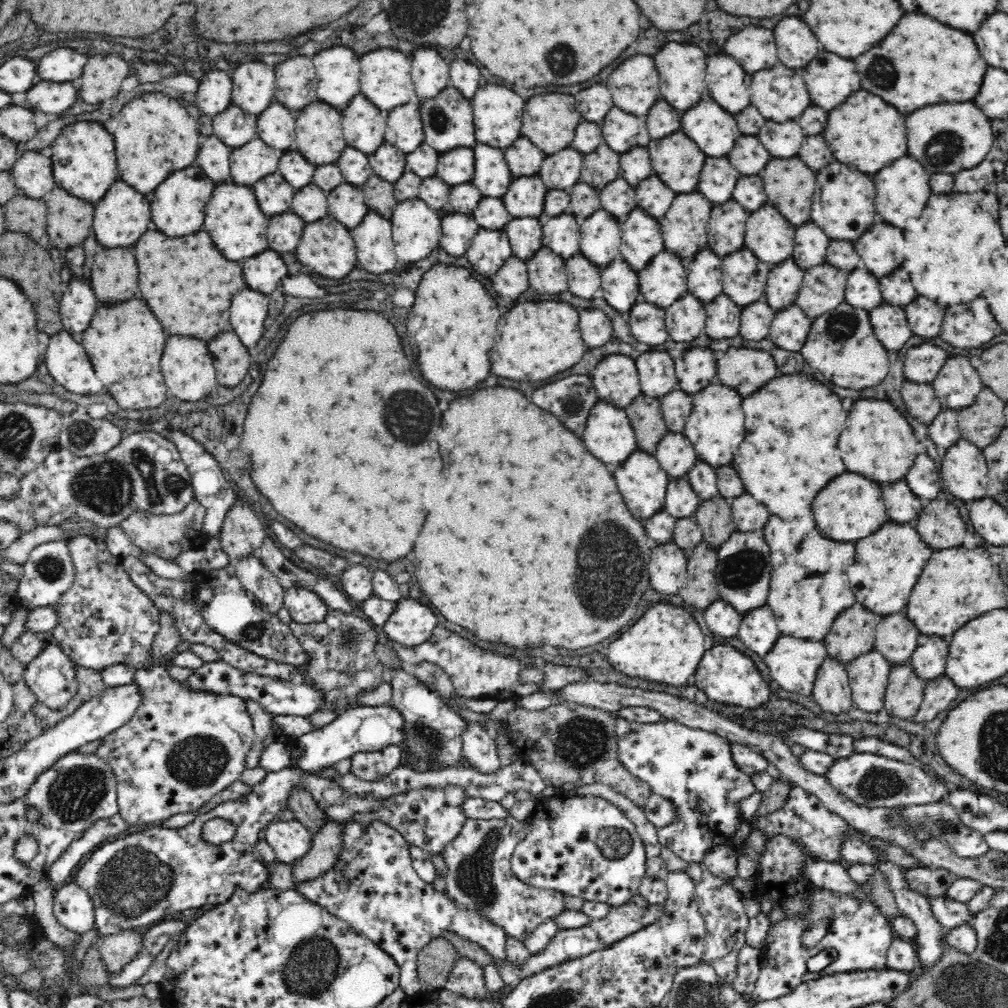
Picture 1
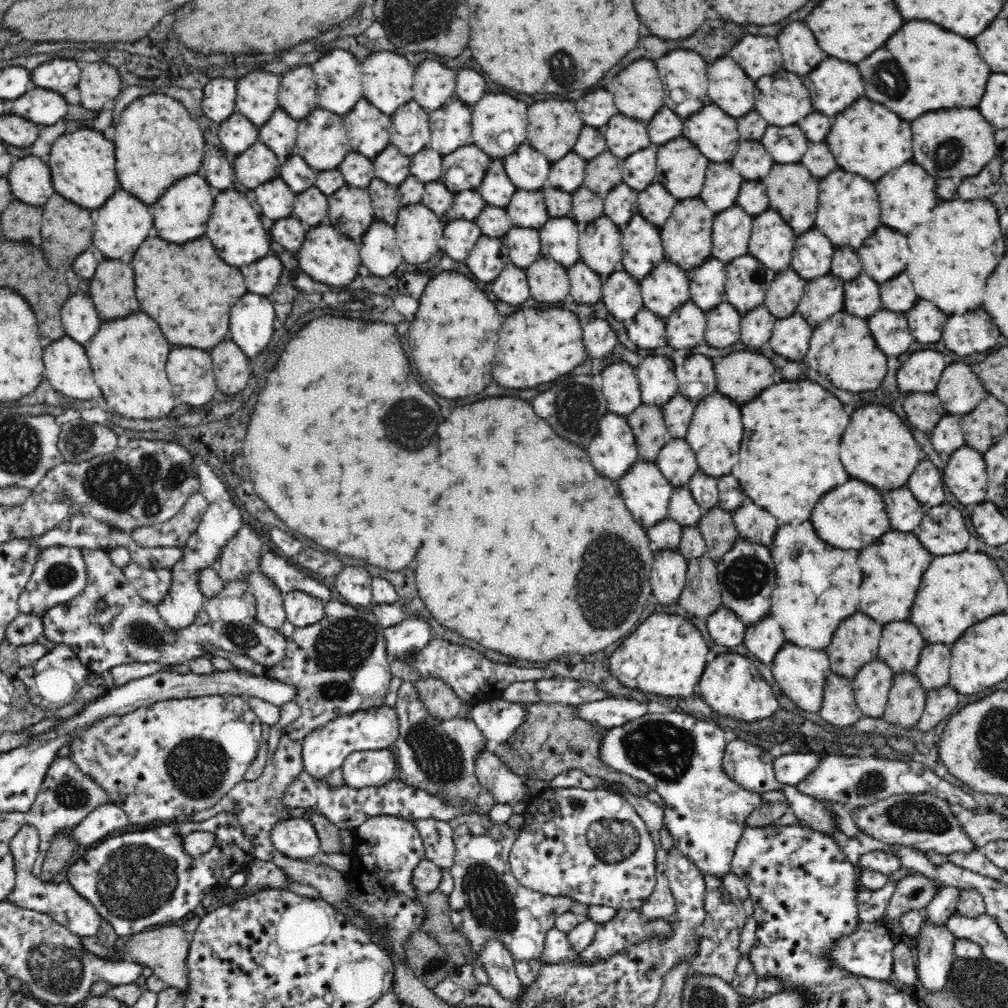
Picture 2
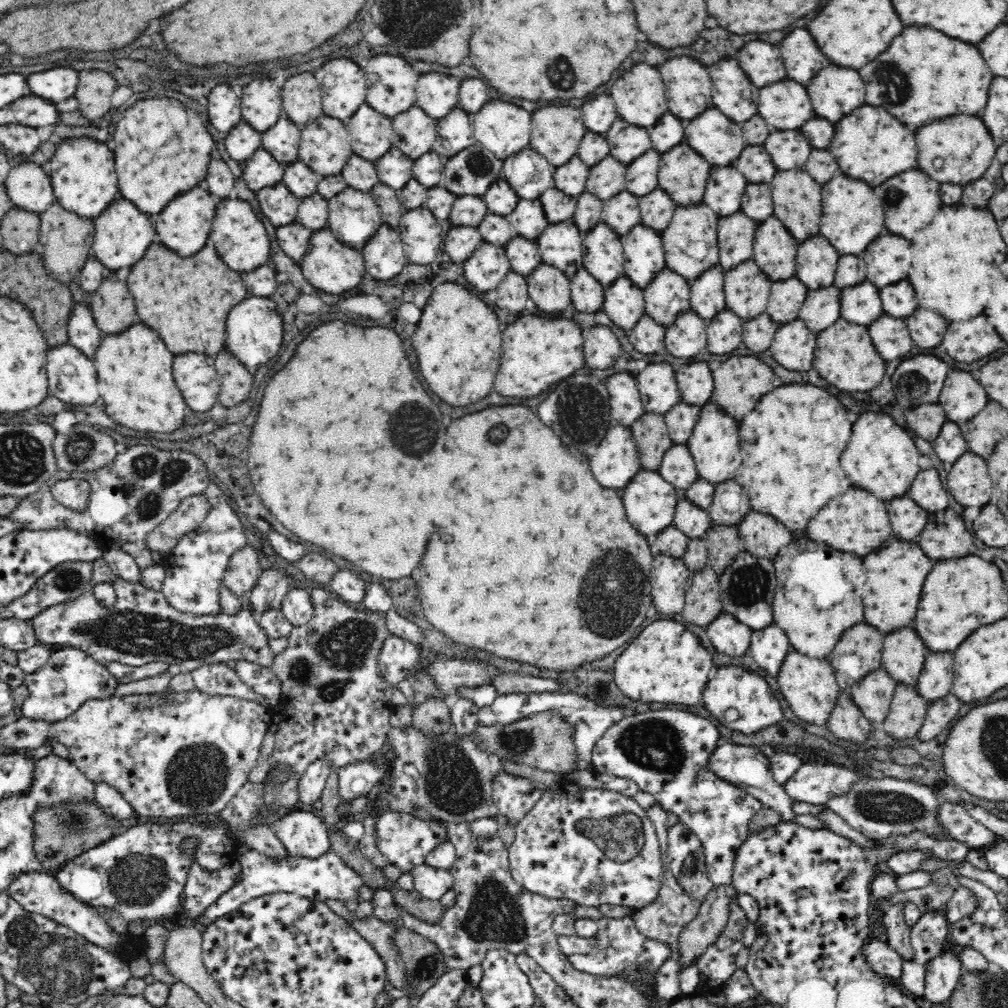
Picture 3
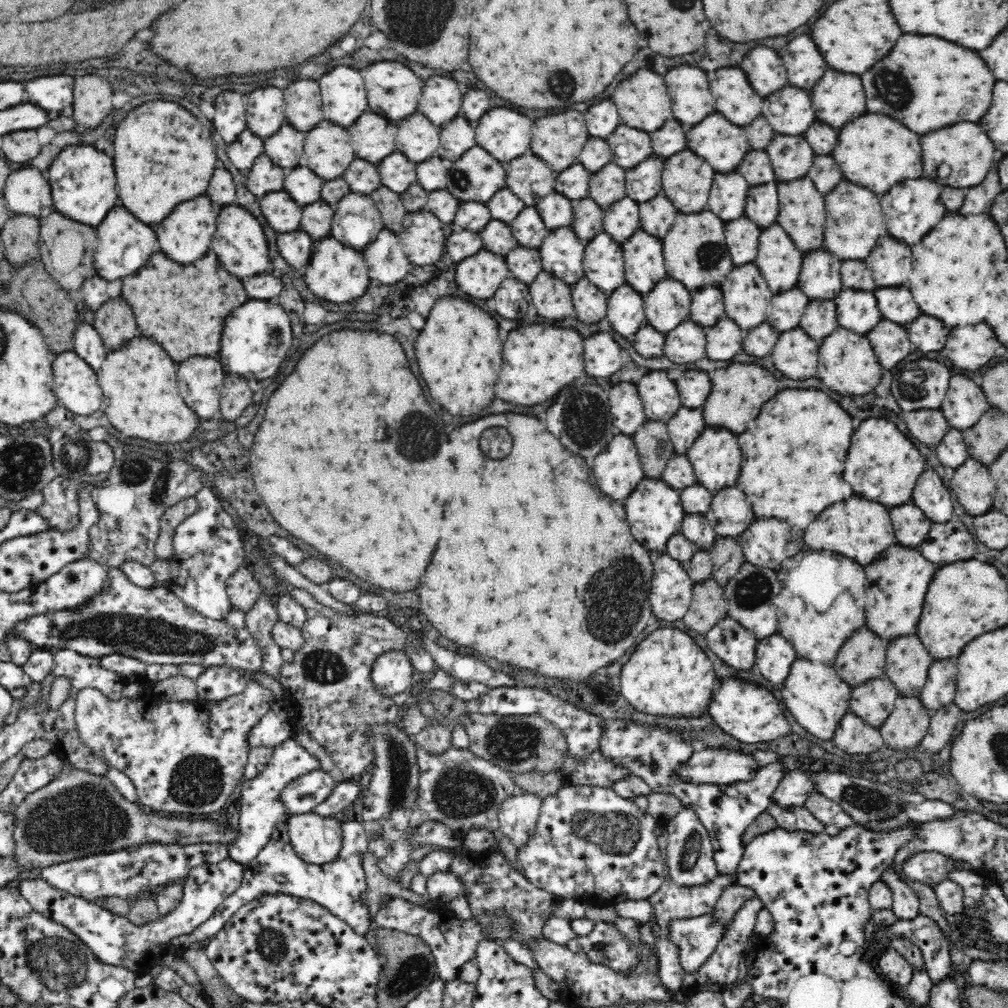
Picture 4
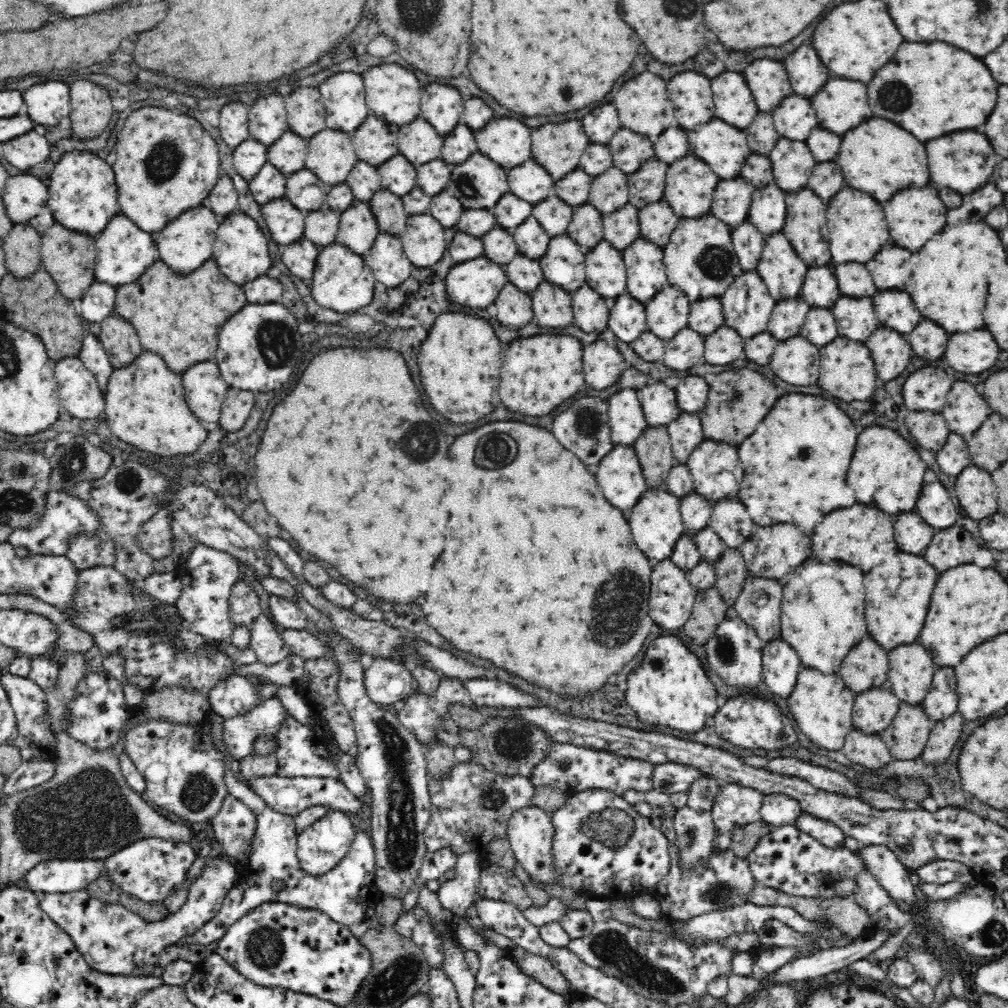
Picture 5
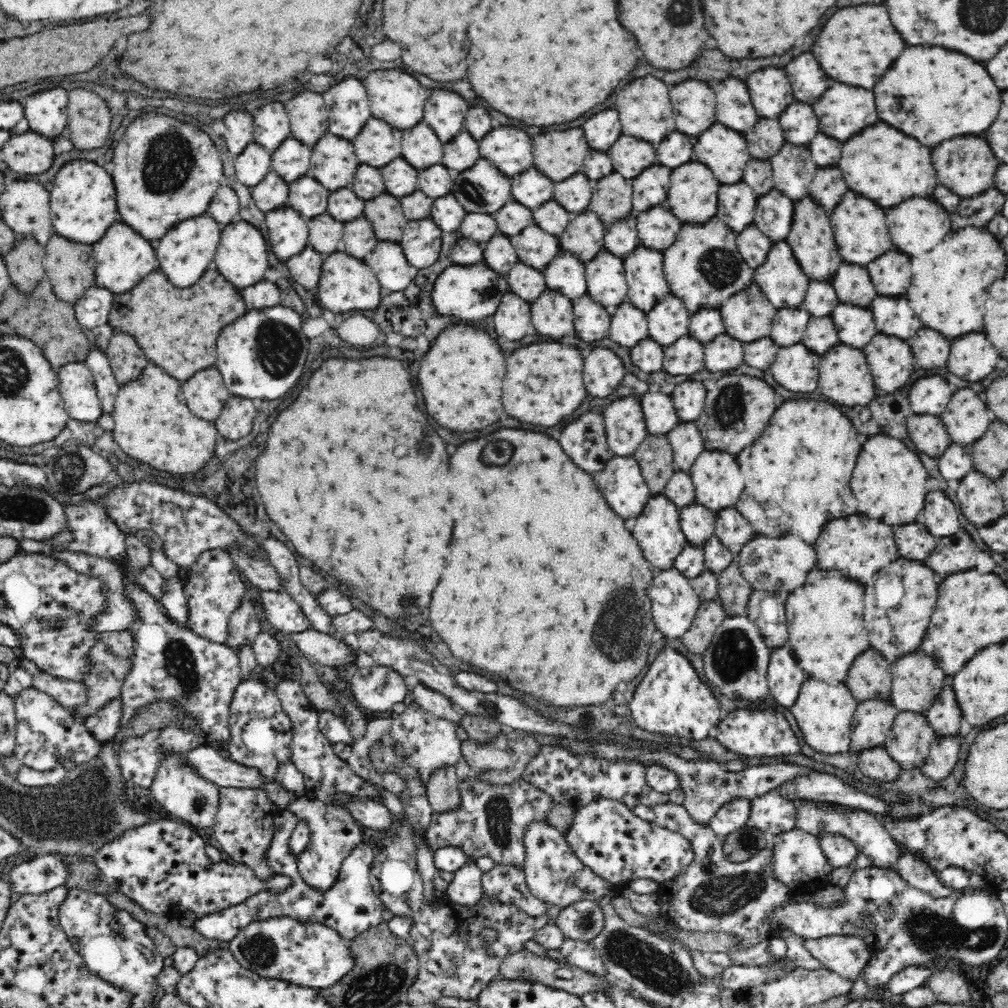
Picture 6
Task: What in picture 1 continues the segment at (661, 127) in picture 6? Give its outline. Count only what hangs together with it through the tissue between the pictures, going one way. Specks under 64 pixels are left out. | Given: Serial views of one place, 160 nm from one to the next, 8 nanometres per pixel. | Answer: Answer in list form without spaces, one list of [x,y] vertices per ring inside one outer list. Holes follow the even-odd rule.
[[[632,56],[622,62],[606,80],[608,90],[612,92],[613,106],[628,114],[648,114],[654,106],[652,100],[658,100],[658,72],[650,56]]]

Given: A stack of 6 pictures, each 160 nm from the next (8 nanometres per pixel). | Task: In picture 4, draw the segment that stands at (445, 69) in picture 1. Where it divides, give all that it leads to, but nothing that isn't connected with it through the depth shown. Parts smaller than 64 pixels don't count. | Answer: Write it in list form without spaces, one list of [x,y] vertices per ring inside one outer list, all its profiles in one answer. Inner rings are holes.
[[[434,76],[430,80],[425,80],[417,112],[429,118],[434,126],[441,128],[460,114],[461,102],[462,92],[454,80]]]

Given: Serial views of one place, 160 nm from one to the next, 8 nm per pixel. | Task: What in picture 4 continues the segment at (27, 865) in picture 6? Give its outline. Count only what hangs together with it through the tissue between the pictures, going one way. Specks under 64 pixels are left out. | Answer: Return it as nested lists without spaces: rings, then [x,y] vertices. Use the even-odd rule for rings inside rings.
[[[219,841],[184,847],[162,844],[143,845],[53,864],[40,870],[40,879],[57,891],[69,892],[69,894],[92,902],[98,898],[106,898],[106,896],[120,897],[128,901],[134,896],[138,898],[138,894],[153,893],[172,881],[184,878],[191,868],[204,863],[218,864],[218,862],[228,859],[229,850],[227,848],[226,844]]]

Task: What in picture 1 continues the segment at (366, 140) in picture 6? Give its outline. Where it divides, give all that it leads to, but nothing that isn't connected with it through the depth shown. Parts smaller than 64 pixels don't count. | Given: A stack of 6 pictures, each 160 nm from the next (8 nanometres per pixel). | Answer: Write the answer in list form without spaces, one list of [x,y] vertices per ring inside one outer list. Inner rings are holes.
[[[364,93],[356,94],[346,107],[339,110],[344,126],[344,138],[362,138],[362,140],[348,140],[348,146],[372,154],[385,142],[386,112],[372,104]]]

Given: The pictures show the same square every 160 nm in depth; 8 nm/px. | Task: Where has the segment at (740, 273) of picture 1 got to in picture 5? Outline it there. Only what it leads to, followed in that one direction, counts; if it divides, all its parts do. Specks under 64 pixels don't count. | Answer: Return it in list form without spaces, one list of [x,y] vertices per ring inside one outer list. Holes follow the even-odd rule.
[[[756,270],[740,276],[719,300],[725,326],[734,328],[742,338],[766,332],[777,306]]]

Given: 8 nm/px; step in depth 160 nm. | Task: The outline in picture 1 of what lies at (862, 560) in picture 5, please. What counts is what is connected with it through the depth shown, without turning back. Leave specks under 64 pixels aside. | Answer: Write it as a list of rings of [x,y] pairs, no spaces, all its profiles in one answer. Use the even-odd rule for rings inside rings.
[[[844,472],[842,476],[836,476],[820,496],[816,496],[812,510],[816,514],[818,528],[832,540],[850,542],[860,540],[872,532],[876,532],[886,520],[886,508],[880,496],[880,486],[872,480],[864,480],[864,476],[856,476],[854,472]]]

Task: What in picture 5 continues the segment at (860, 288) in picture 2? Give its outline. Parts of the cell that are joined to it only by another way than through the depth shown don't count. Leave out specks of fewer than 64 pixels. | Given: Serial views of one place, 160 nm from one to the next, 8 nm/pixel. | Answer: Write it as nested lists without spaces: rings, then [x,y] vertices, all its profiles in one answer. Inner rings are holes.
[[[838,298],[832,306],[839,336],[864,342],[878,328],[878,318],[870,298]]]

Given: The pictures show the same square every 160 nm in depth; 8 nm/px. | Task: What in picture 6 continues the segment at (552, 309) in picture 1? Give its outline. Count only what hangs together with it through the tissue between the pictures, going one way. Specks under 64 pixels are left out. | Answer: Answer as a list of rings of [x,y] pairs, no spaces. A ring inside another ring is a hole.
[[[544,342],[516,350],[506,358],[506,380],[504,380],[504,410],[520,420],[534,426],[552,428],[572,416],[586,400],[586,388],[582,378],[582,356],[576,348]]]

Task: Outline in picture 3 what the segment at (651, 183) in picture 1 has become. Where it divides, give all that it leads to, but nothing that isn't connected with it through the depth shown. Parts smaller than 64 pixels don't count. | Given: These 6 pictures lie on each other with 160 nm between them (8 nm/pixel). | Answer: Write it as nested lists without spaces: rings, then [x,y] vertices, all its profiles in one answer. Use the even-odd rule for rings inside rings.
[[[654,190],[646,196],[639,197],[641,223],[660,232],[670,224],[670,218],[676,210],[676,204],[662,190]]]

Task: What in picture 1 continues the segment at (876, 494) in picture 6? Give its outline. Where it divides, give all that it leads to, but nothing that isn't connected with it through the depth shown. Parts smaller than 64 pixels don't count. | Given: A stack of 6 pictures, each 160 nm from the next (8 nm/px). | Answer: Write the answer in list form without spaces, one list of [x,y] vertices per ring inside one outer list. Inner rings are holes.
[[[872,398],[854,402],[848,414],[848,422],[844,424],[844,430],[838,440],[838,448],[842,452],[846,468],[850,472],[864,474],[866,478],[874,476],[878,482],[900,480],[908,472],[916,456],[916,452],[912,452],[914,446],[918,444],[912,434],[912,428],[908,428],[908,422],[900,416],[900,412],[896,412],[896,408],[892,408],[888,402],[872,400]]]

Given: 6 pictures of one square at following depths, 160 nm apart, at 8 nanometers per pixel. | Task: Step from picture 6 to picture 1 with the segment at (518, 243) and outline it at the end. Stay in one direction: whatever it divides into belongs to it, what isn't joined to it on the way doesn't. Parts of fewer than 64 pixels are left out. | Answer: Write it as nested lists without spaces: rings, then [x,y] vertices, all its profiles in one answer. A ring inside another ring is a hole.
[[[538,174],[512,176],[501,199],[514,219],[526,216],[543,219],[542,208],[548,190],[546,183]]]

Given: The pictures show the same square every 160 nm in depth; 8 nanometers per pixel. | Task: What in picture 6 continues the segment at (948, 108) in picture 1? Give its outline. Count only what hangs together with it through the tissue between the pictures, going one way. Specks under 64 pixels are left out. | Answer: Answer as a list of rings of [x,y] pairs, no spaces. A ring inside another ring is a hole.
[[[964,136],[960,140],[948,140],[940,144],[940,148],[934,148],[932,158],[934,158],[934,168],[936,168],[940,182],[962,198],[972,198],[976,194],[986,192],[990,184],[994,182],[994,174],[1000,166],[988,142],[982,138],[970,138],[970,136]]]

